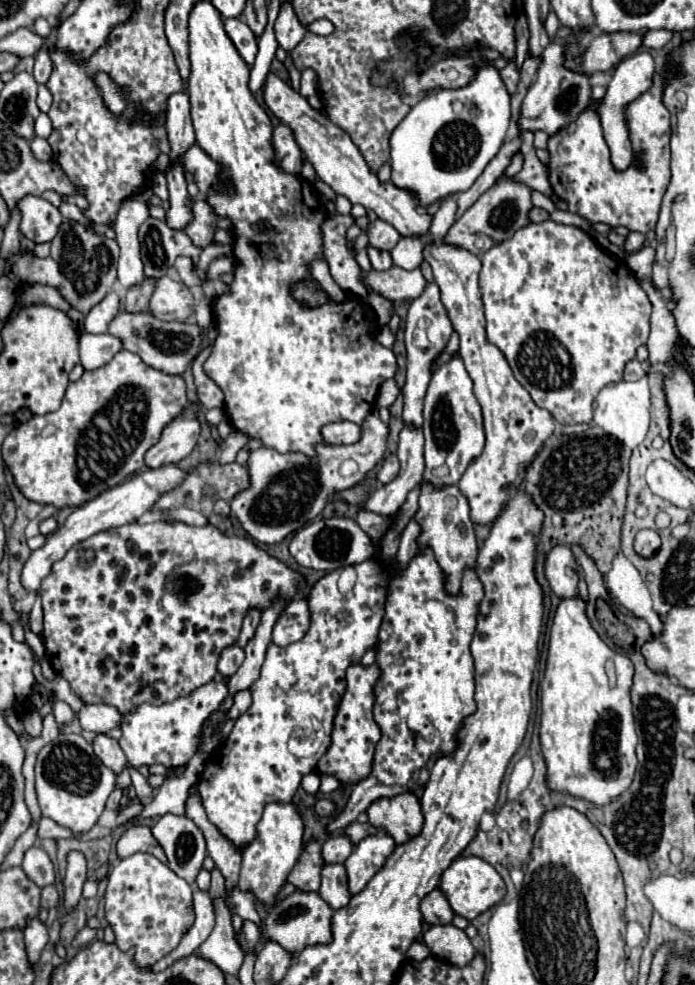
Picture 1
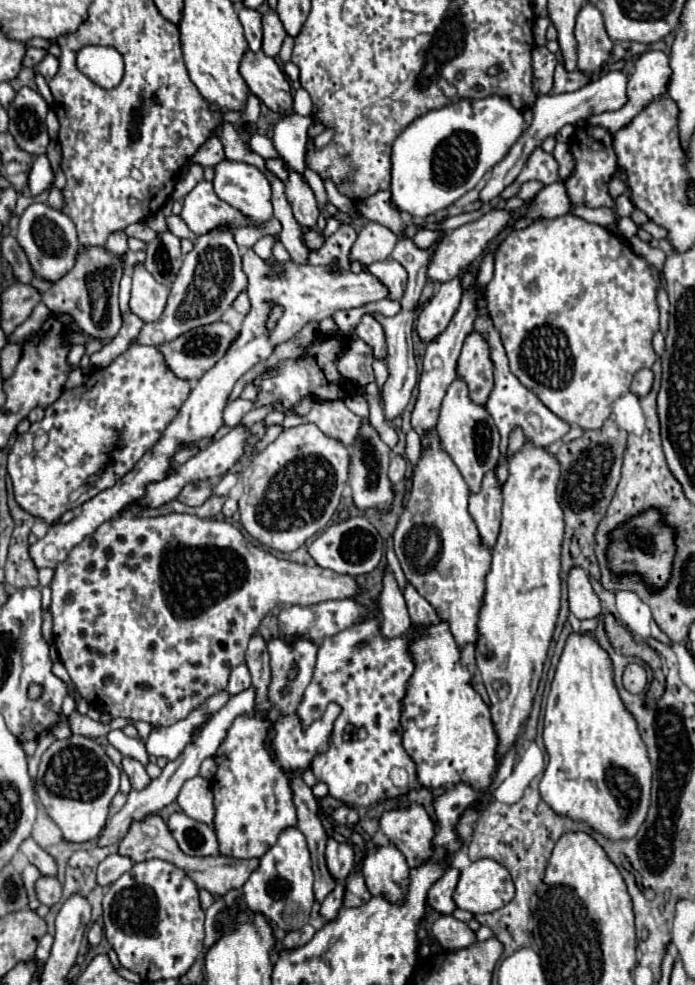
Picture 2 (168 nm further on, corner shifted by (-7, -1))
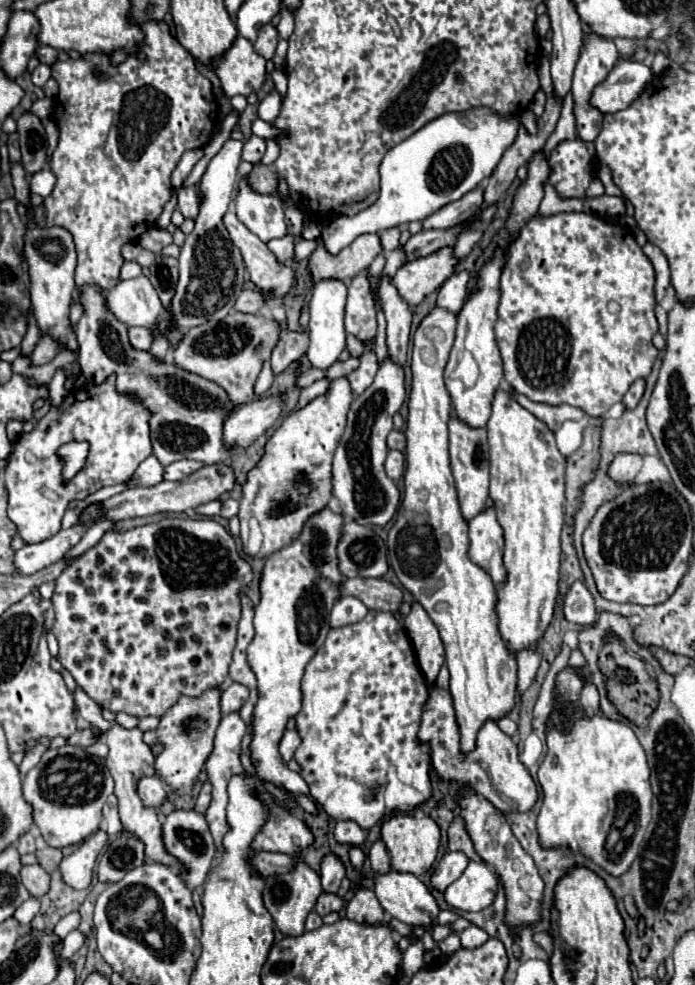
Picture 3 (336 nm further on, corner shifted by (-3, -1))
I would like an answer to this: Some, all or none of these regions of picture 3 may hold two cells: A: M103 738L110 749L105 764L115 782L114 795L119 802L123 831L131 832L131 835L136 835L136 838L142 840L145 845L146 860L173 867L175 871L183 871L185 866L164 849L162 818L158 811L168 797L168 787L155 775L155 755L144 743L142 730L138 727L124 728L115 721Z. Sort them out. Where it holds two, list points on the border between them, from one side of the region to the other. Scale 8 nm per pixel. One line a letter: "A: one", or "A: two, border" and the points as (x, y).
A: two, border (154, 775), (143, 776), (138, 781), (136, 790), (140, 799), (157, 812)

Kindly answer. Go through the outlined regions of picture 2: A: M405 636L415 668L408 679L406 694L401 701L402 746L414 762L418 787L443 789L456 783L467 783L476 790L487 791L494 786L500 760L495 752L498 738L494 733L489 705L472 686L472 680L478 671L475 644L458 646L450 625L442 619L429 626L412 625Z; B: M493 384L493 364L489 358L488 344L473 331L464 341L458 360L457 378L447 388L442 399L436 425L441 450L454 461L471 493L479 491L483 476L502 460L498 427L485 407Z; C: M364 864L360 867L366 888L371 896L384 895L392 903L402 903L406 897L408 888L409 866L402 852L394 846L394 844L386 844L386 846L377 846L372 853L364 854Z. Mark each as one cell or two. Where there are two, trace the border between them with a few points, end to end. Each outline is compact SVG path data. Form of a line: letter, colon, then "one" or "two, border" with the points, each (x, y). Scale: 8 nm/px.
A: one
B: two, border (457, 377), (461, 377), (464, 380), (469, 397), (476, 403), (484, 405)
C: one

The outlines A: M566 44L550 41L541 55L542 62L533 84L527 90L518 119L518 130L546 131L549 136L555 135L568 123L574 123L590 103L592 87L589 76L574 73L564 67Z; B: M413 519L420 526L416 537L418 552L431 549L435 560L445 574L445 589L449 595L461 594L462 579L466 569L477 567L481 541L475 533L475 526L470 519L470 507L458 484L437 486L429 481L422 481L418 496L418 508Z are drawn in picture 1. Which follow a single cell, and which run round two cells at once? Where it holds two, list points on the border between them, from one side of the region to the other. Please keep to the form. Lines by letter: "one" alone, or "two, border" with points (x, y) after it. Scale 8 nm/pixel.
A: one
B: one

